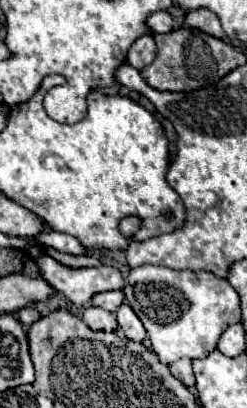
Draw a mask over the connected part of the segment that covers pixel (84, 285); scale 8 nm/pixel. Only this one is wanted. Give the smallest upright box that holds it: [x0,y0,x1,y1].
[36,256,124,306]

